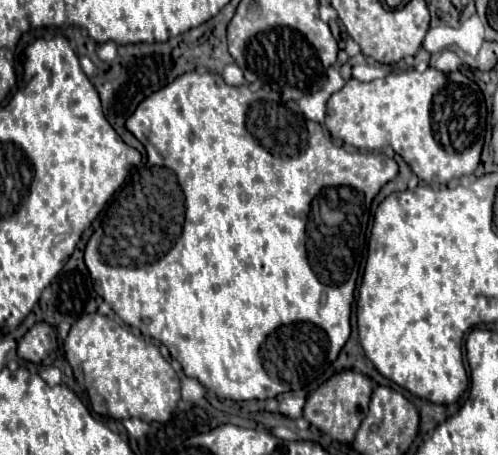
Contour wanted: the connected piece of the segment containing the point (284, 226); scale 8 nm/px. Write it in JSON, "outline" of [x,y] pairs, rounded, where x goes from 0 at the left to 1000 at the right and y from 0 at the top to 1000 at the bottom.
{"outline":[[[367,160],[335,191],[291,213],[255,262],[255,284],[291,319],[295,358],[283,385],[283,420],[235,420],[203,477],[203,499],[187,508],[171,543],[171,582],[189,635],[223,679],[283,732],[319,745],[355,789],[376,829],[400,833],[416,859],[444,877],[540,877],[584,855],[624,855],[641,846],[661,798],[669,798],[701,745],[705,657],[713,618],[733,565],[741,451],[761,415],[797,385],[793,349],[761,336],[701,336],[677,323],[649,292],[649,279],[608,257],[592,222],[568,222],[548,200],[504,200],[496,187],[464,191],[436,160]]]}

